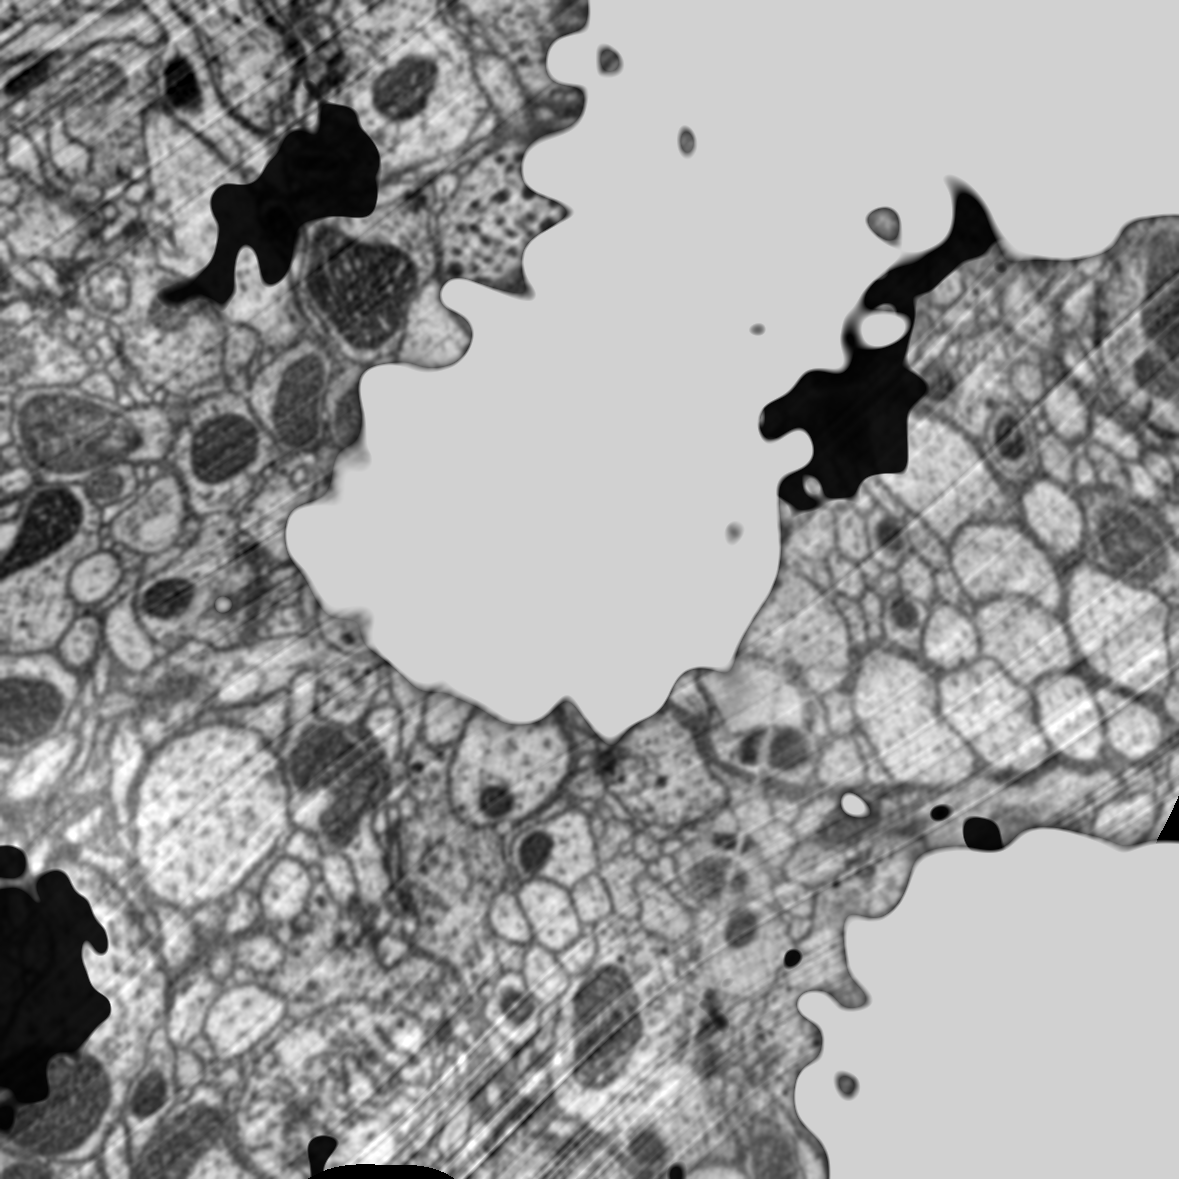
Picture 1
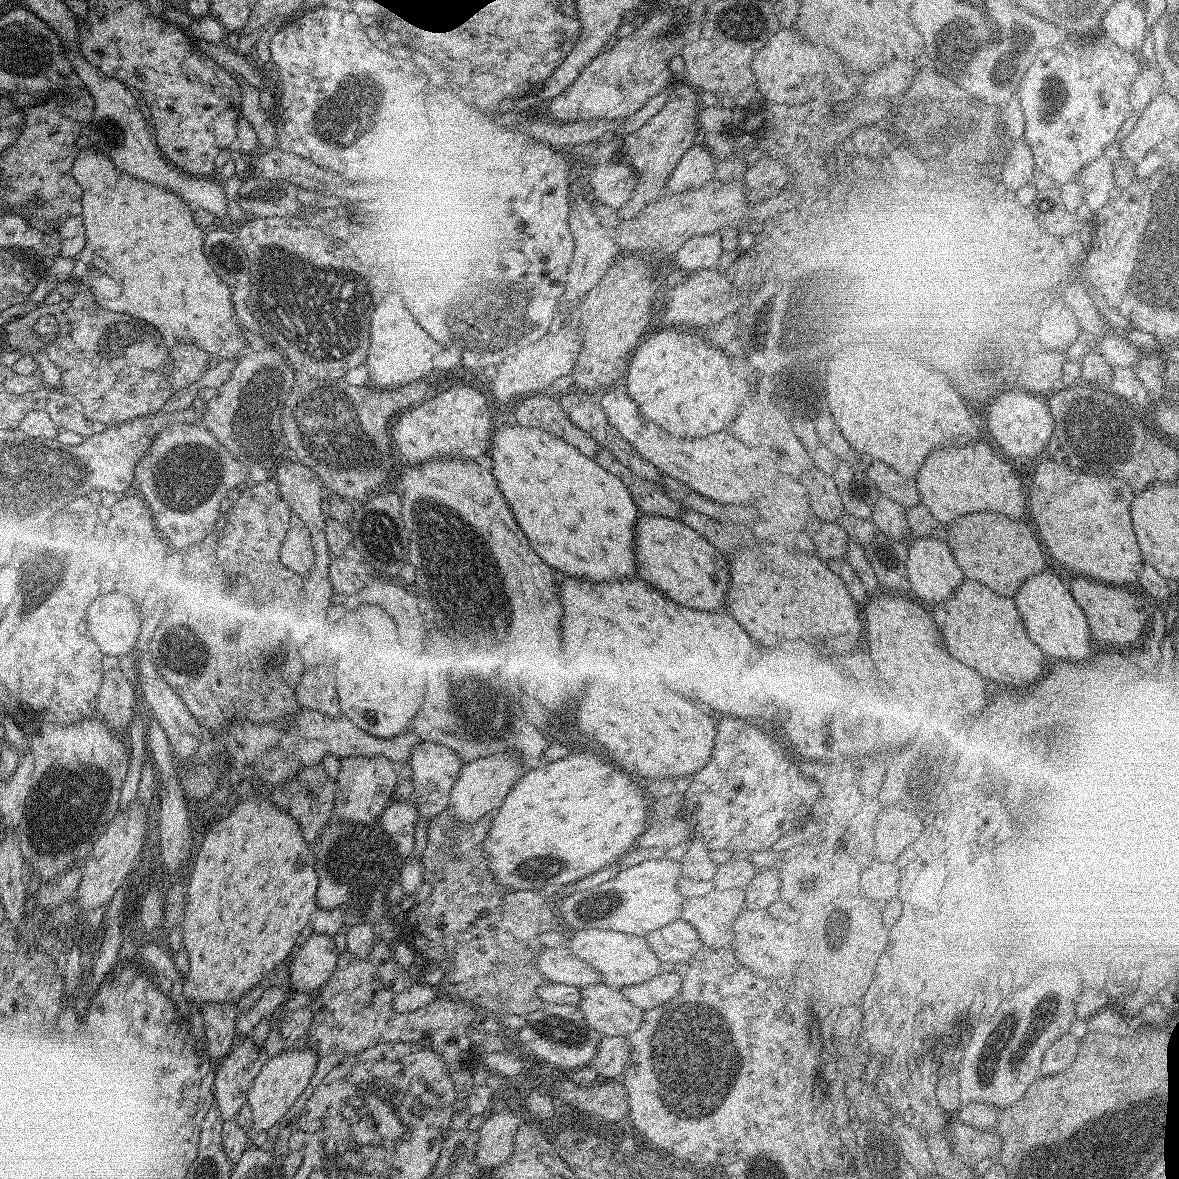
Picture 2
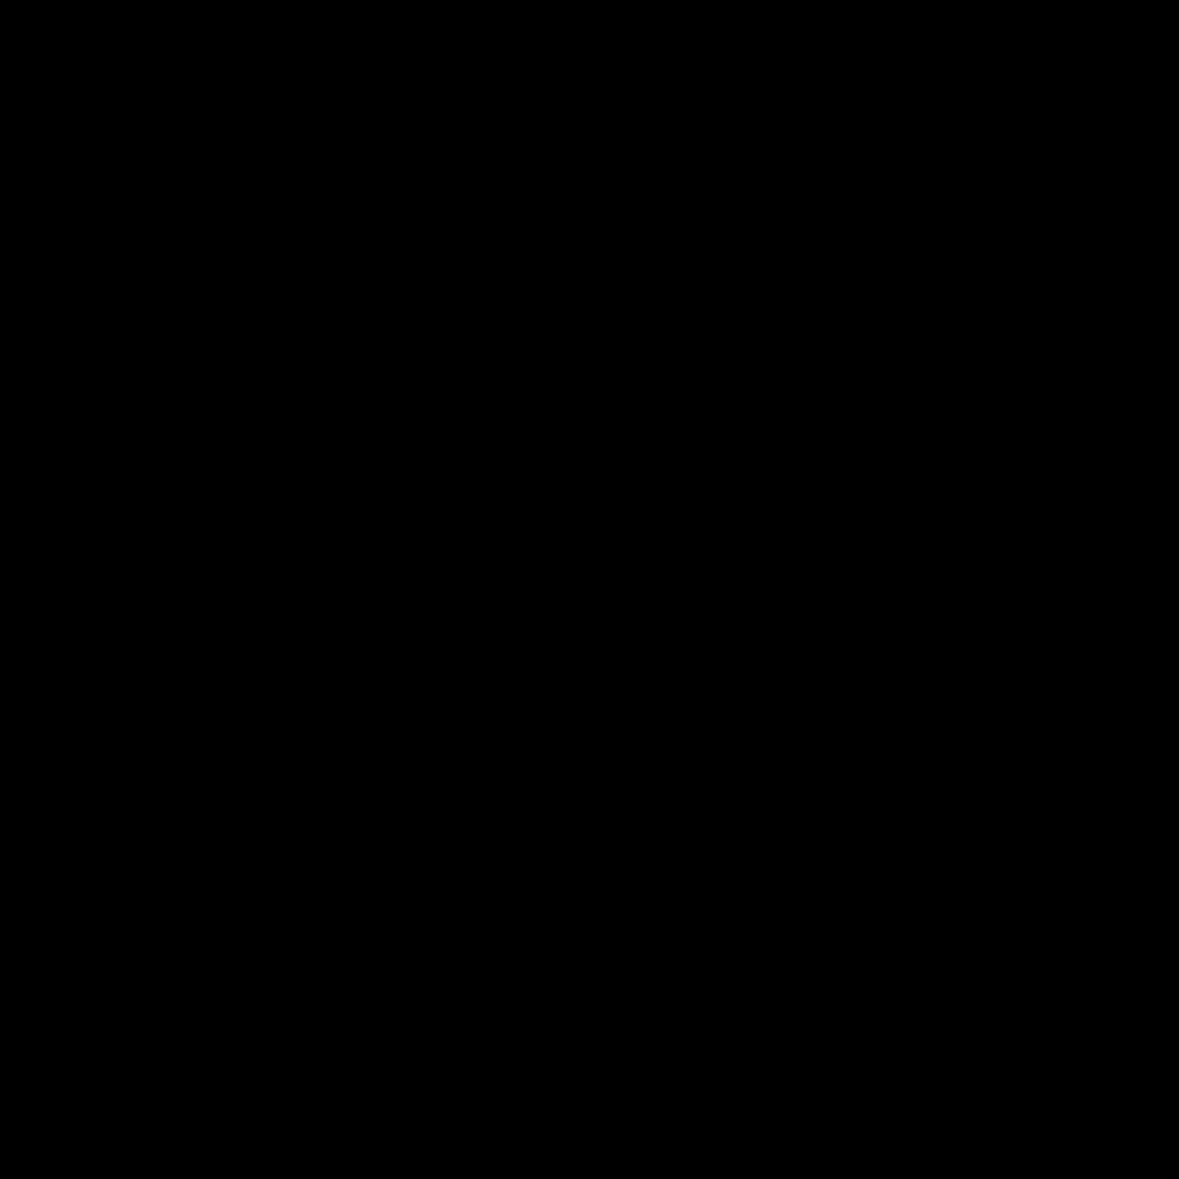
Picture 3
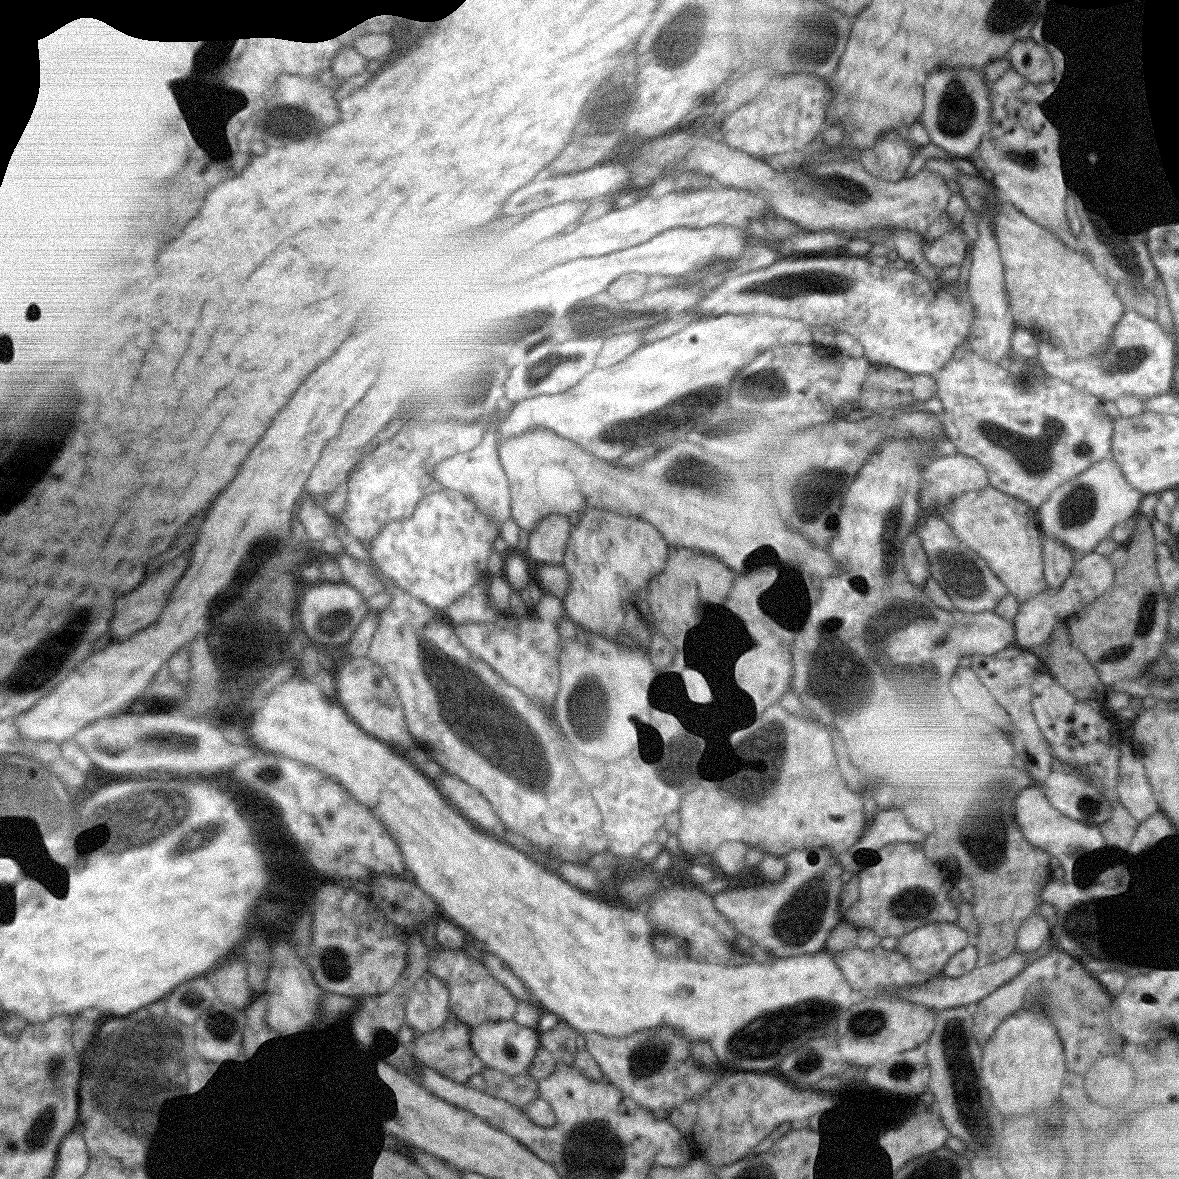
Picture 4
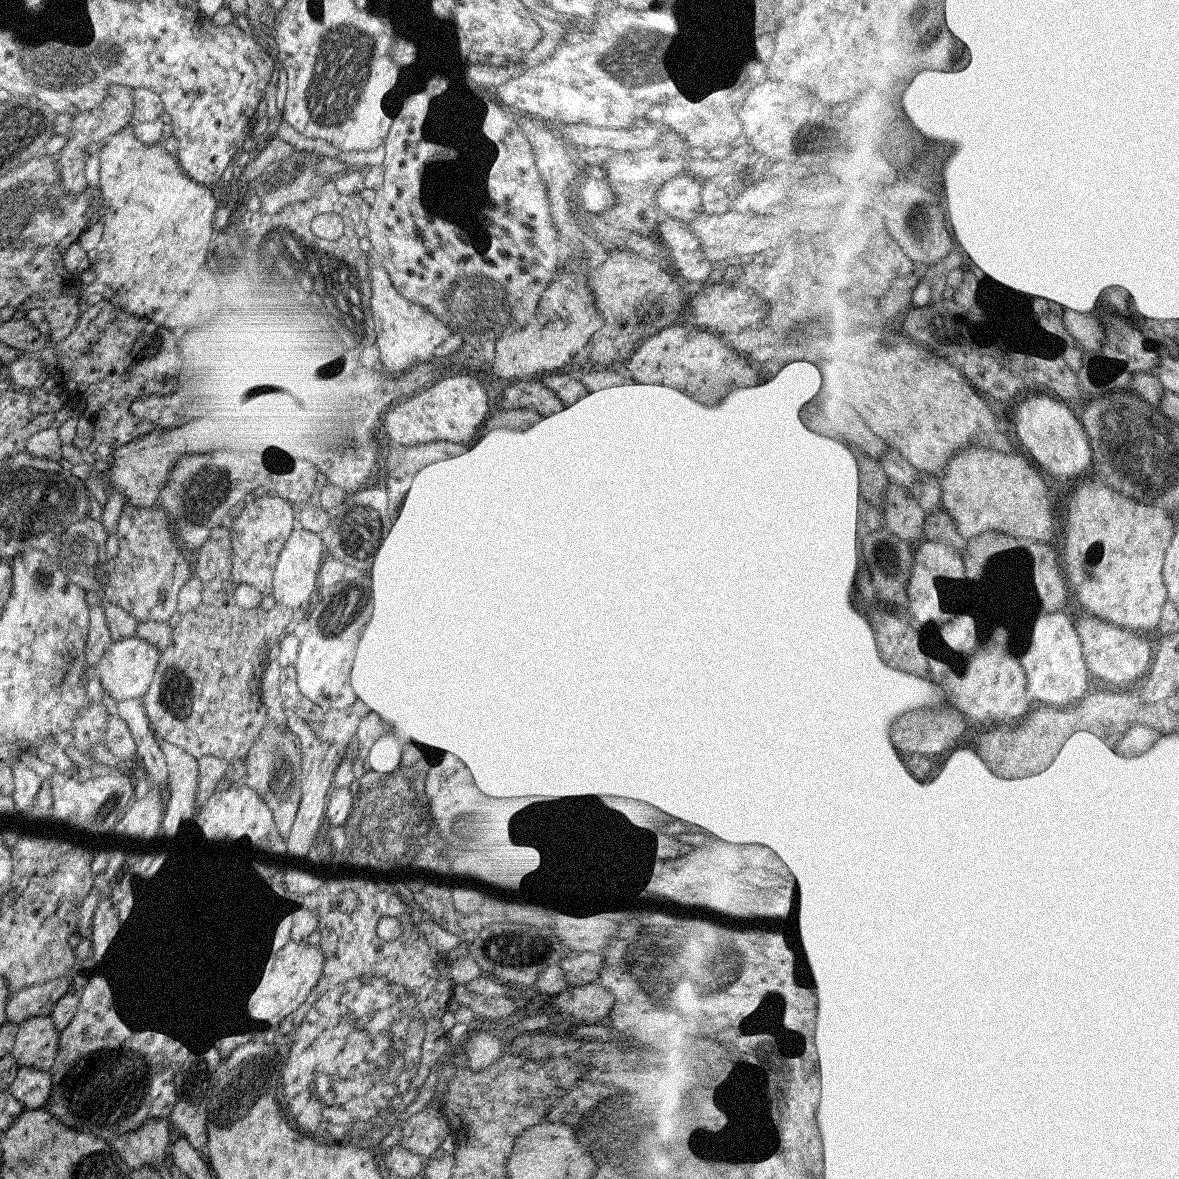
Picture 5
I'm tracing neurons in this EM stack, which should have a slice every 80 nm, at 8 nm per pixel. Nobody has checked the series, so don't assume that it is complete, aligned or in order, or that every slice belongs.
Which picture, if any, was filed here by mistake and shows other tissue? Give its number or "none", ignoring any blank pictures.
4

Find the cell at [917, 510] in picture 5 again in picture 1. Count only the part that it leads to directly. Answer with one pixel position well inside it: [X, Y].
[917, 578]

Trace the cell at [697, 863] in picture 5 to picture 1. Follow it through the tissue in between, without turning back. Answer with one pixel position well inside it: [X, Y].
[618, 874]

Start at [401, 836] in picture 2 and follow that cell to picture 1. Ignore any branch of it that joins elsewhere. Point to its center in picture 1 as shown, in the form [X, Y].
[382, 723]

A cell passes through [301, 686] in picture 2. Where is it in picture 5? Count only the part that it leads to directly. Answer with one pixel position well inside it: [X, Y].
[289, 695]

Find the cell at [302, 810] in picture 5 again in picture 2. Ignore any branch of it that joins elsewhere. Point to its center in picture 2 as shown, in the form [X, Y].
[364, 787]

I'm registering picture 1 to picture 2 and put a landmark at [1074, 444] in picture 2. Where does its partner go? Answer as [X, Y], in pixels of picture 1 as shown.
[1106, 543]

